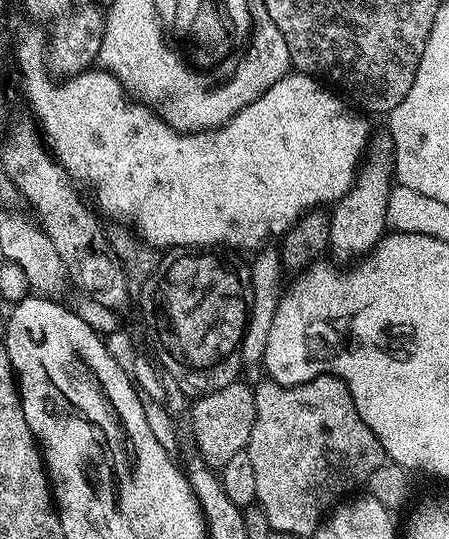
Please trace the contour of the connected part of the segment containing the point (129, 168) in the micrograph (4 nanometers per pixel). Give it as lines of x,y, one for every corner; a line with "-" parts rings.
31,26
21,33
20,40
16,43
16,63
20,66
21,77
24,78
24,95
28,98
28,107
36,114
34,119
42,132
43,142
56,163
64,168
67,178
75,181
81,188
89,187
92,190
92,195
96,198
95,210
101,216
114,215
133,223
140,230
141,237
152,247
208,249
211,248
208,247
211,243
221,243
224,247
237,247
240,251
256,253
267,244
264,243
267,239
283,237
303,215
339,202
356,182
357,172
370,146
368,134
371,133
372,127
355,106
345,102
335,90
329,89
321,80
299,73
283,75
281,79
274,81
274,85
270,85
270,89
266,89
266,93
262,93
262,97
258,97
258,101
250,101
246,109
230,117
230,121
226,121
220,127
214,127
210,131
176,131
153,108
133,99
109,71
89,69
54,81
46,62
46,36
39,26

